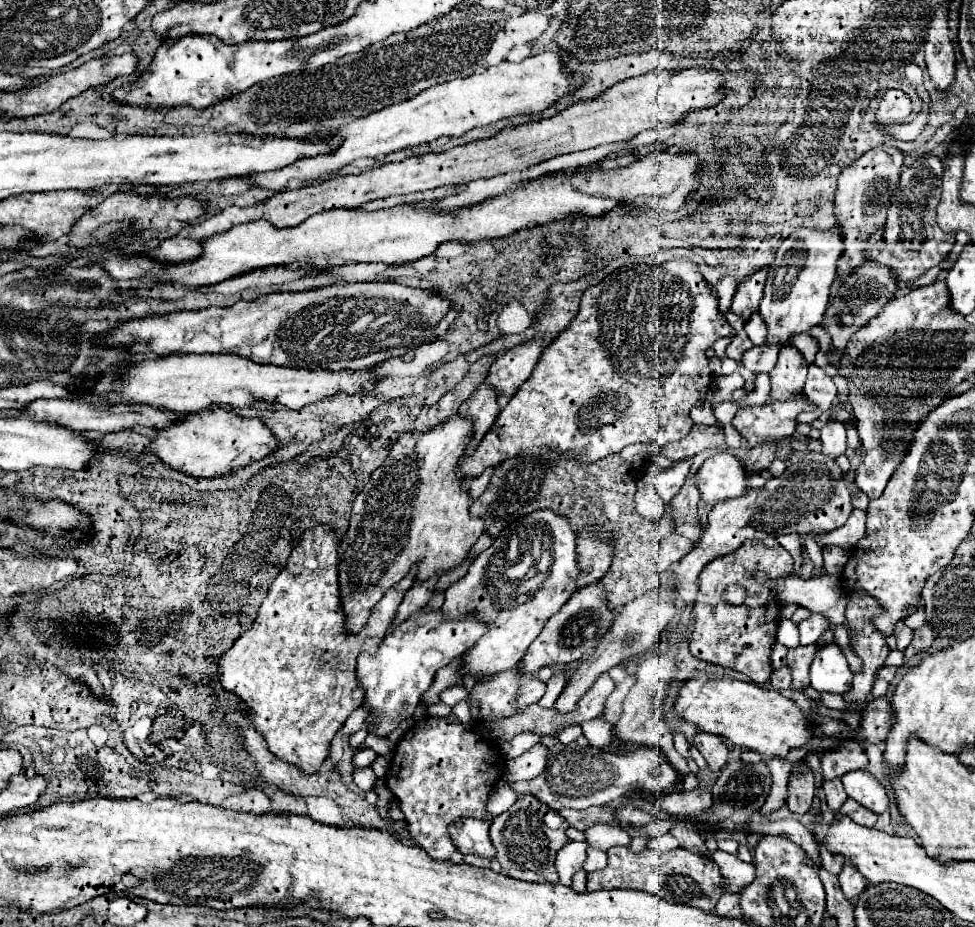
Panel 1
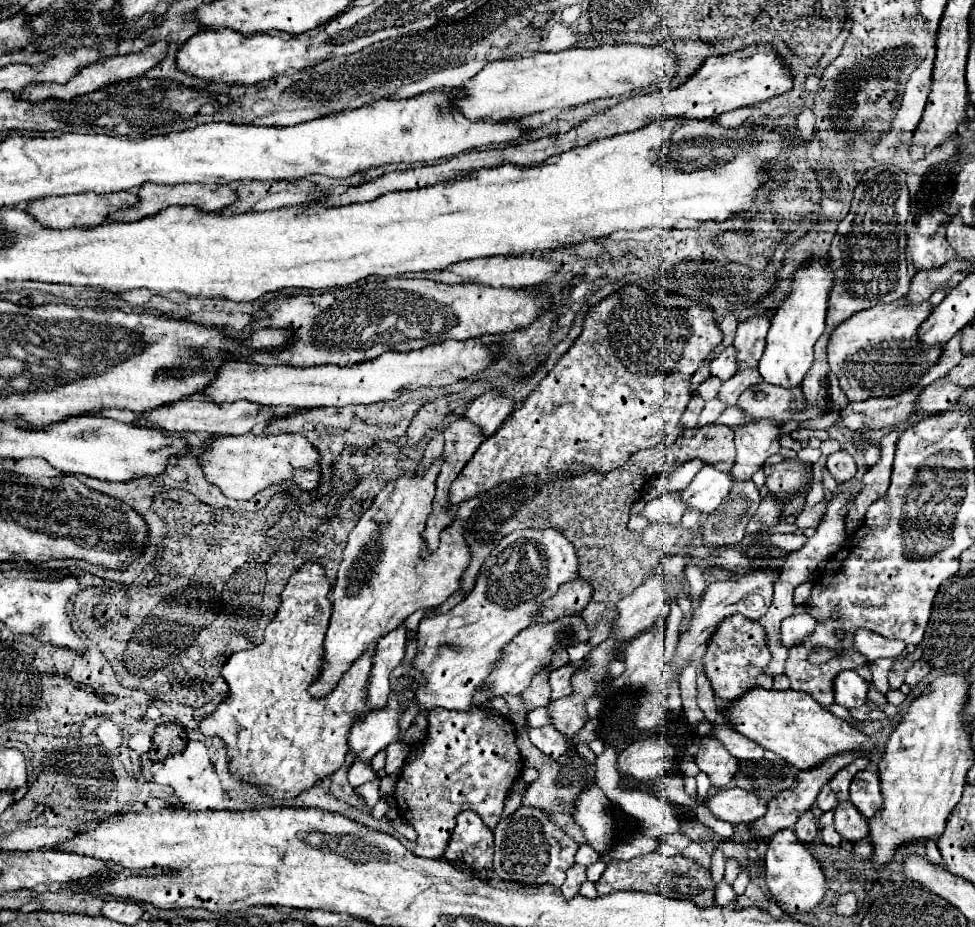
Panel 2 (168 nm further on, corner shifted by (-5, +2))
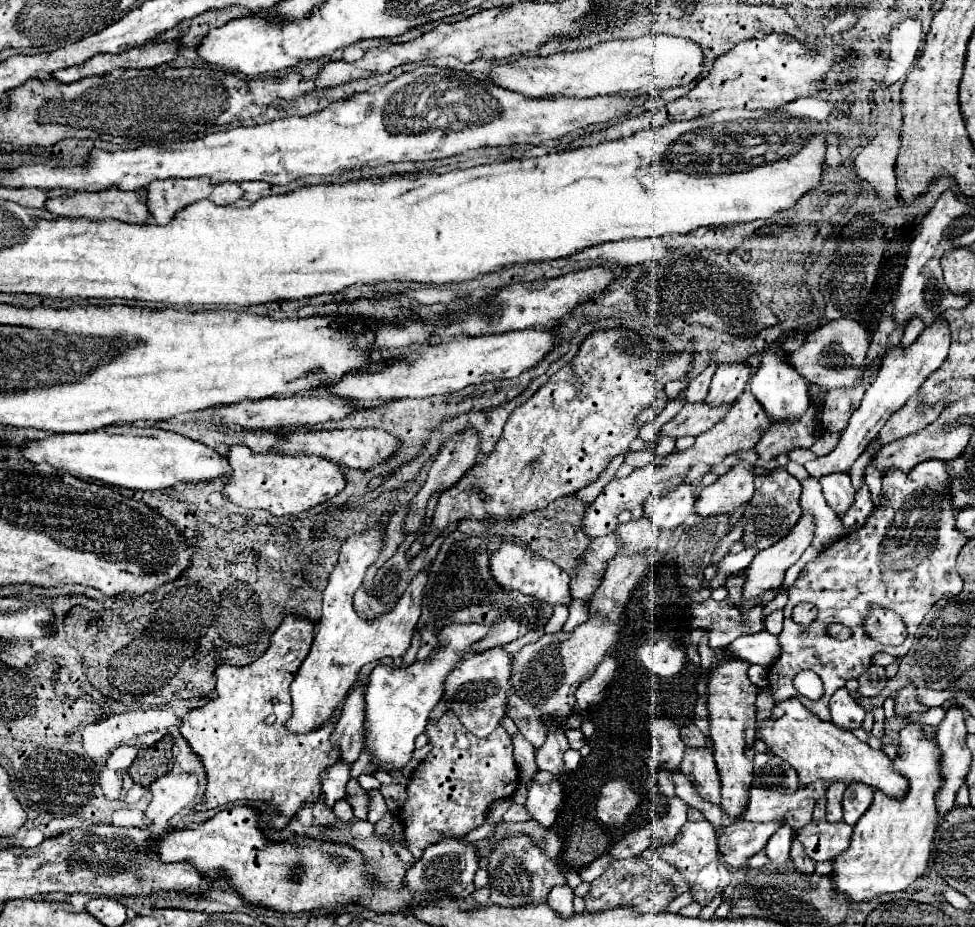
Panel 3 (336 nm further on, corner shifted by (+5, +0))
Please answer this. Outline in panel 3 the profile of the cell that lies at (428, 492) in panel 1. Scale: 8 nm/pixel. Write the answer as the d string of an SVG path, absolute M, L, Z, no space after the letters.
M370 529L342 543L336 569L330 573L328 585L324 589L322 619L316 627L310 653L300 665L298 675L290 687L294 711L292 711L292 717L286 721L286 729L290 729L292 733L302 735L326 725L332 719L338 719L342 703L346 701L348 691L356 683L360 669L382 657L392 657L392 659L404 657L404 653L410 647L412 633L420 617L420 601L422 601L428 571L418 573L408 585L406 593L396 603L394 611L386 613L376 621L360 619L352 607L354 591L362 585L366 569L380 555L382 539L384 539L384 529Z

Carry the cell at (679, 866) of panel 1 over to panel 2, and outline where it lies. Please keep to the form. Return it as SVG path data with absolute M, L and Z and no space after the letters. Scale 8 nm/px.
M658 851L630 859L630 861L612 861L608 863L602 877L596 881L598 895L608 895L614 891L646 891L646 893L660 893L670 899L688 899L698 907L714 903L714 889L716 883L712 881L710 869L700 865L694 859L684 855L662 857Z

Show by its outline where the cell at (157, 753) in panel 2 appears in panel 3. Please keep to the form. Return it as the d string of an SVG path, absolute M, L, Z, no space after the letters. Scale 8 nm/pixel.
M162 739L152 747L142 749L138 753L138 759L128 769L128 773L134 783L142 787L150 787L156 779L168 773L170 761L172 761L172 741L168 743L166 739Z

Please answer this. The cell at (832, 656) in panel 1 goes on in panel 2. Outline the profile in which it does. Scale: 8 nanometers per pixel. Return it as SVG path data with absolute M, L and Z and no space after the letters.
M840 671L840 675L836 675L836 681L832 681L832 689L834 701L846 709L864 705L868 693L866 681L854 671Z

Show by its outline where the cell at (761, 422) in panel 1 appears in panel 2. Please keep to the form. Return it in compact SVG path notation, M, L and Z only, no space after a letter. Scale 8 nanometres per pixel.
M772 419L760 423L746 423L736 427L736 463L732 467L734 479L750 479L768 457L780 451L780 429Z

